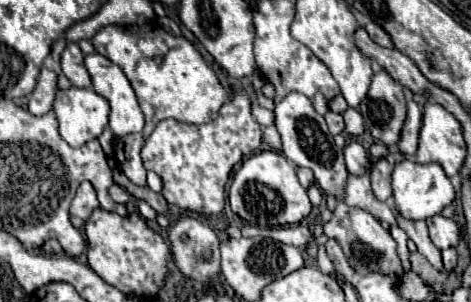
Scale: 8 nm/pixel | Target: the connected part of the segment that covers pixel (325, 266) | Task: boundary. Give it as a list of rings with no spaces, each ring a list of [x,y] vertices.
[[[320,244],[318,246],[318,266],[320,266],[320,270],[322,272],[326,272],[326,274],[330,274],[330,276],[334,276],[336,272],[334,272],[334,264],[330,262],[330,258],[328,258],[328,254],[326,254],[326,248],[324,248],[324,244]]]

